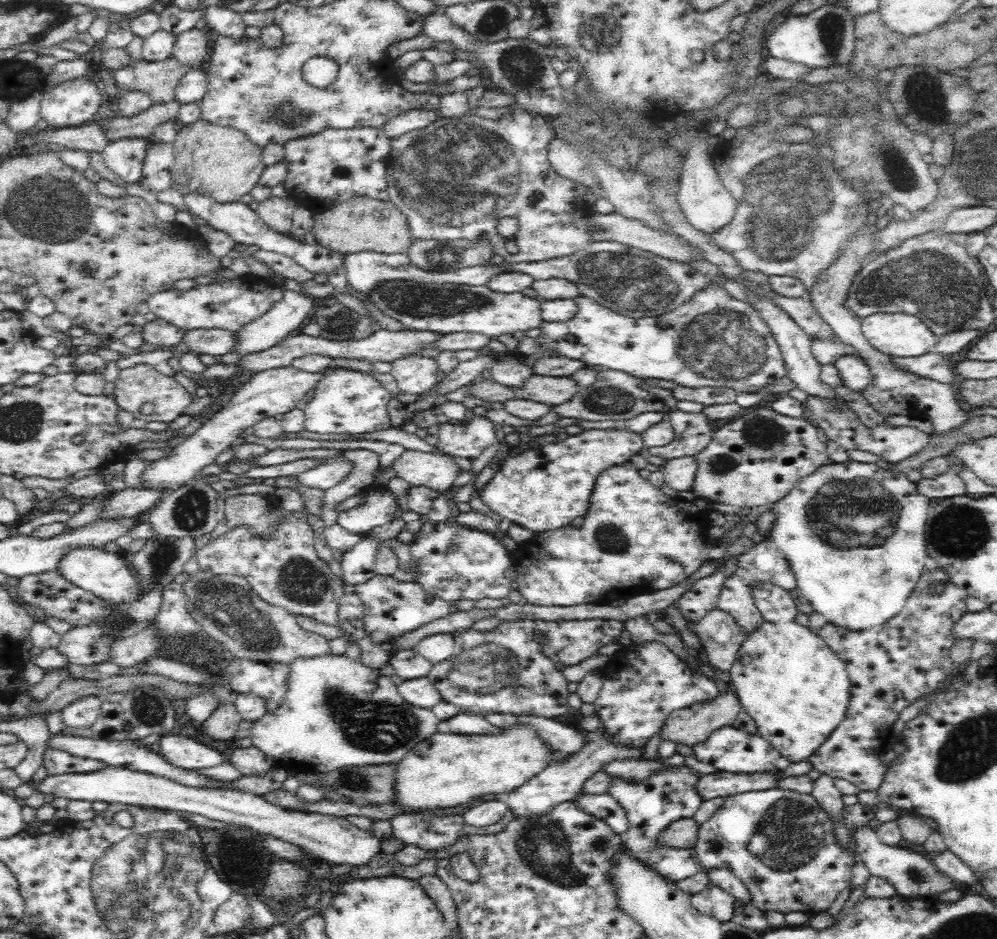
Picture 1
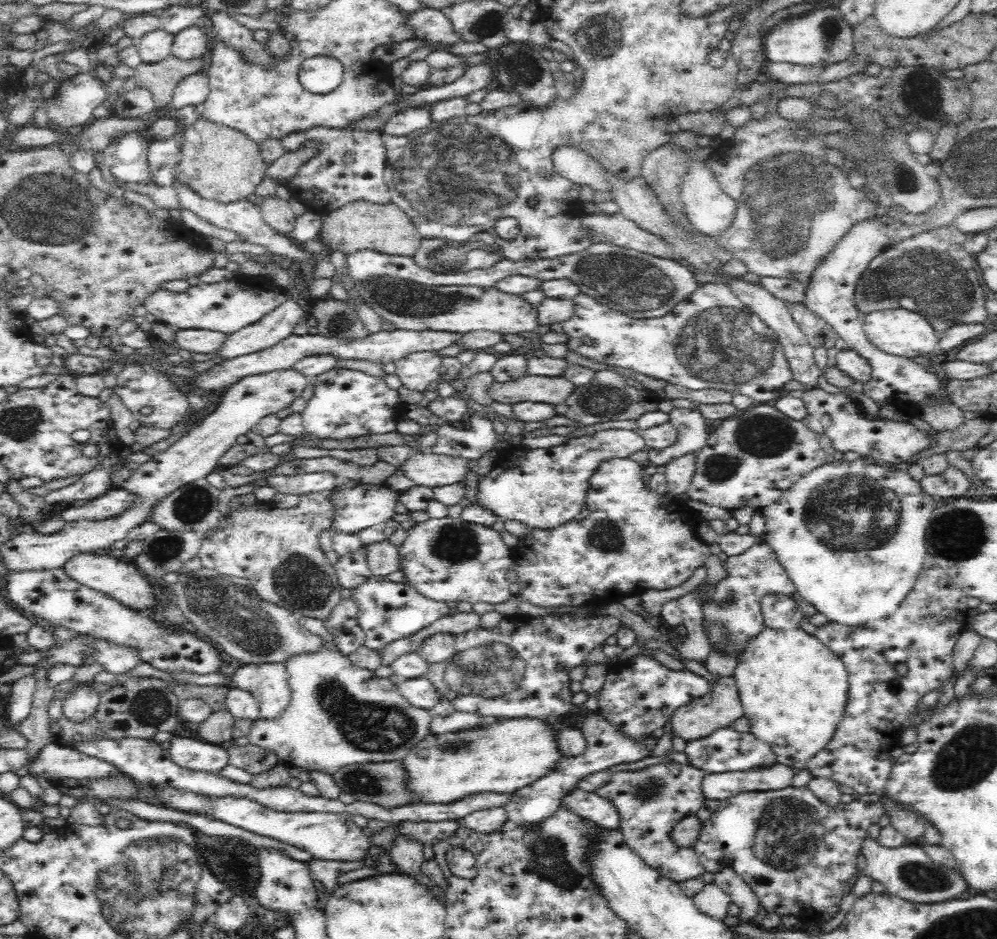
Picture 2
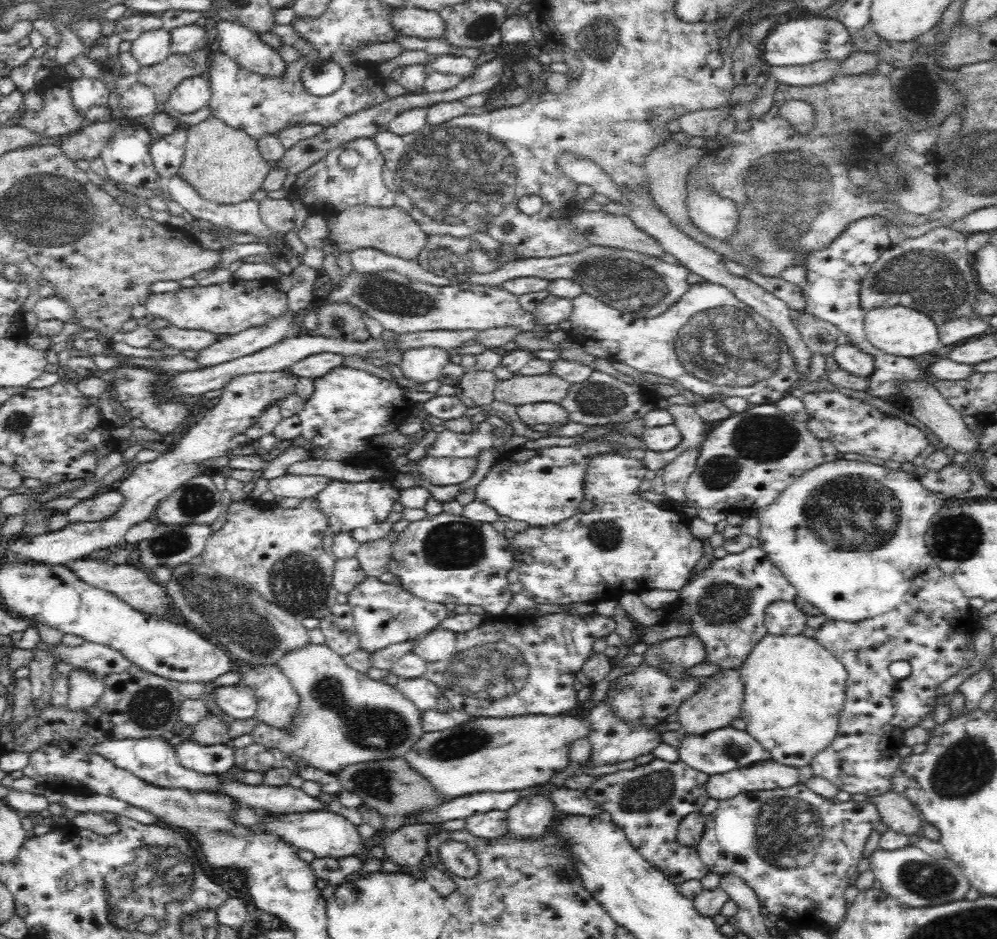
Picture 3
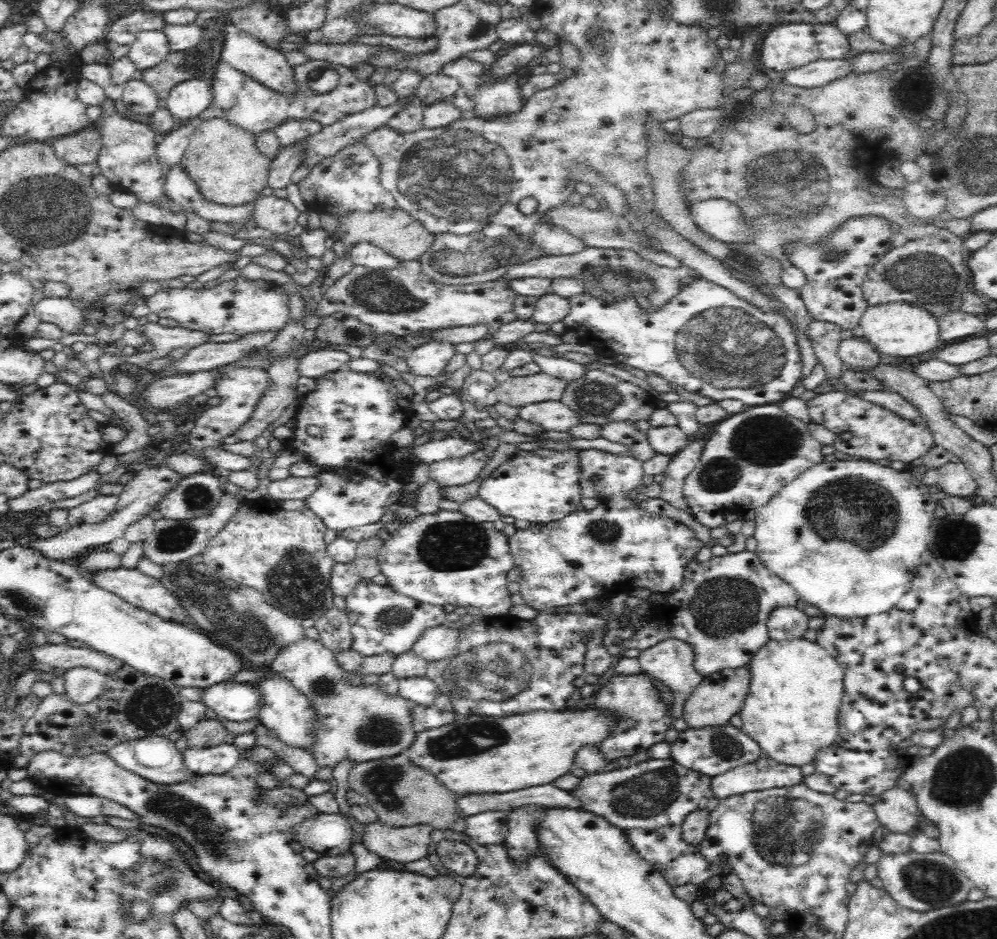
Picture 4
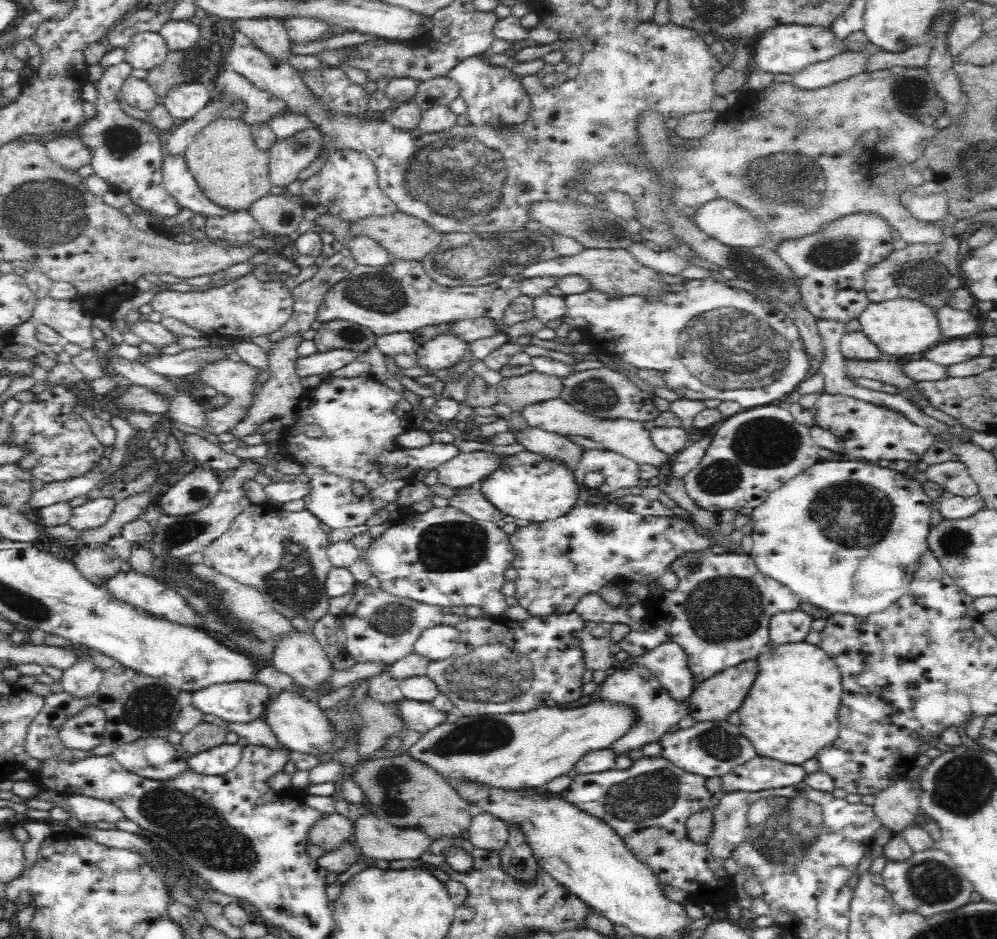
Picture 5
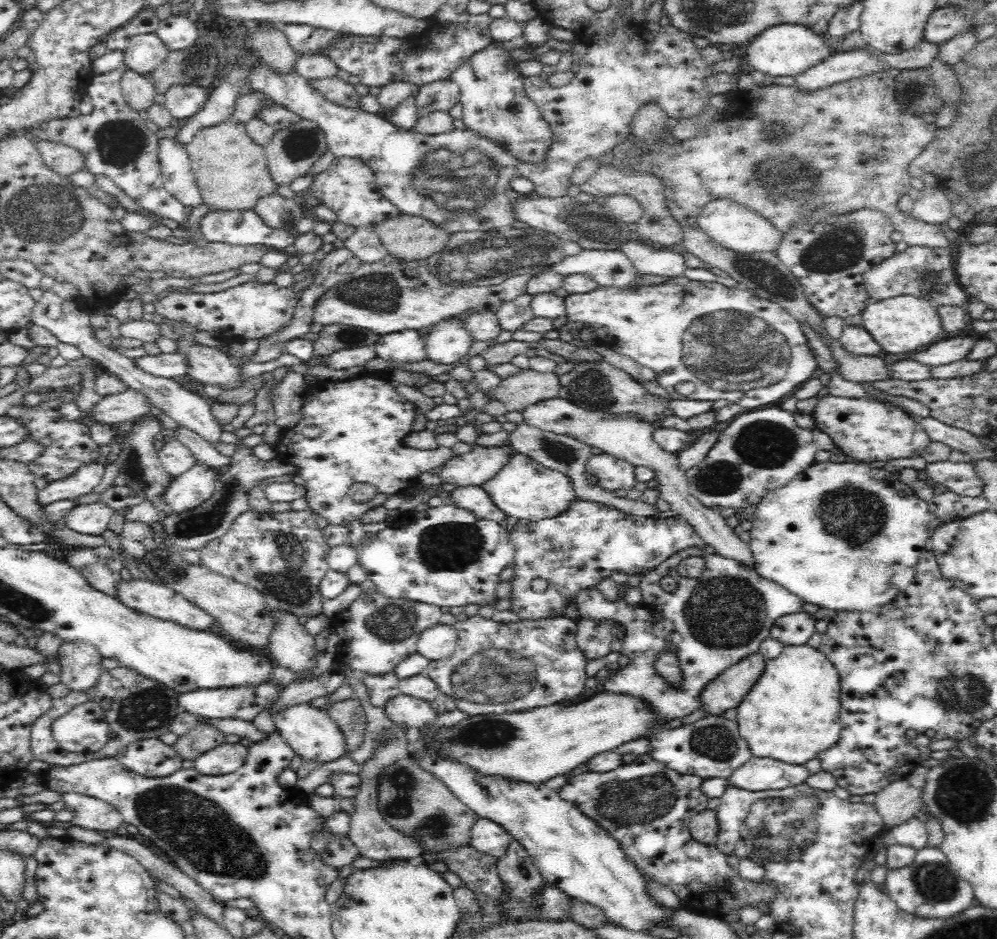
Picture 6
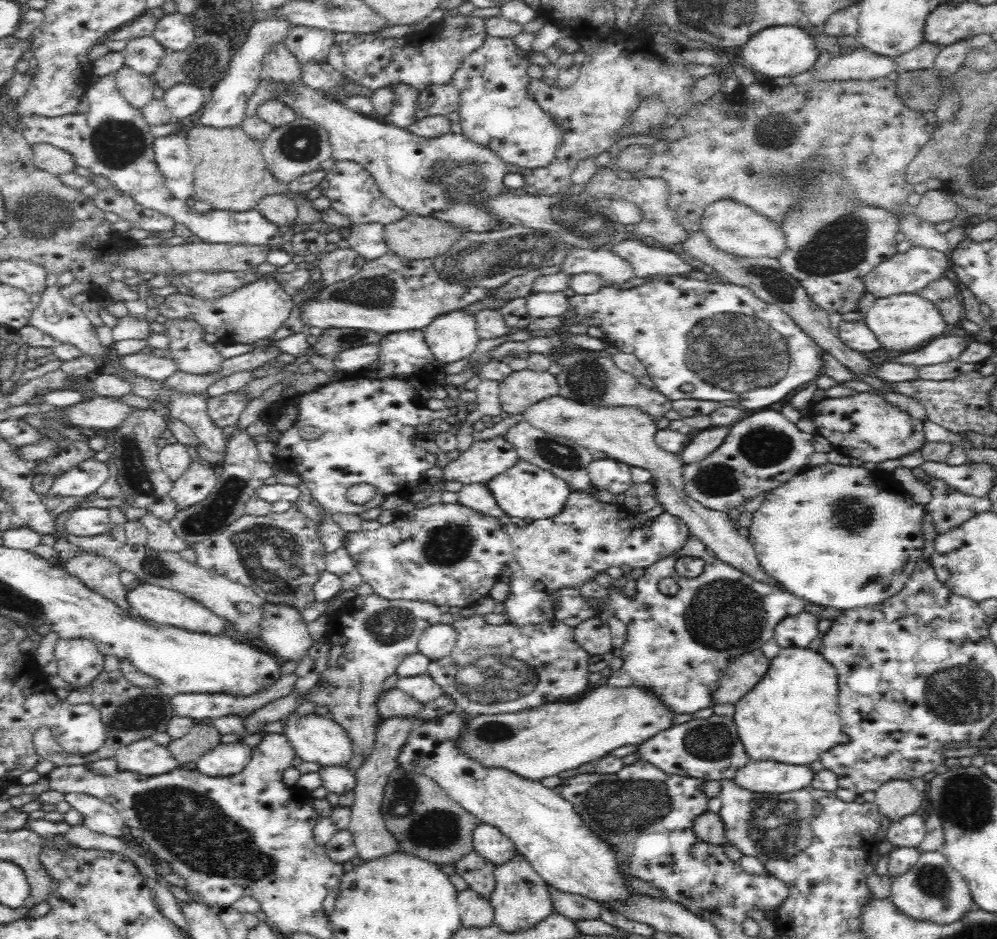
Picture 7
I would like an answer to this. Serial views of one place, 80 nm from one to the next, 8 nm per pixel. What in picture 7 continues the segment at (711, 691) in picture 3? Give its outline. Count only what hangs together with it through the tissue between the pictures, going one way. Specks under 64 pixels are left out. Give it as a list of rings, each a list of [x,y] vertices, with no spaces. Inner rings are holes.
[[[761,649],[740,654],[729,665],[729,670],[722,676],[719,686],[713,692],[713,702],[735,702],[744,694],[754,689],[765,678],[772,666],[772,658],[764,655]]]

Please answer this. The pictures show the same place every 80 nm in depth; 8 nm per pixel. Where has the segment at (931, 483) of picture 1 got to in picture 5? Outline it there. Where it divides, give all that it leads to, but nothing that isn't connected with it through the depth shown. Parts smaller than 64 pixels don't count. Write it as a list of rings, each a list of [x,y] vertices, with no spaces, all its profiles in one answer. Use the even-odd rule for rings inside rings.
[[[947,460],[940,464],[932,464],[925,470],[926,476],[932,482],[956,496],[974,496],[979,494],[978,485],[970,476],[968,467],[958,461]]]

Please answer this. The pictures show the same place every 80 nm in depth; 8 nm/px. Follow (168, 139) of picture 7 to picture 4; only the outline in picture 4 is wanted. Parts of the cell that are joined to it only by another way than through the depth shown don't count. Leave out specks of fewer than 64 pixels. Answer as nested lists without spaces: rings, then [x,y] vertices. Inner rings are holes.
[[[179,163],[165,175],[164,190],[168,198],[180,205],[184,212],[210,222],[240,222],[256,227],[253,211],[255,204],[246,206],[221,206],[200,194],[198,186]]]

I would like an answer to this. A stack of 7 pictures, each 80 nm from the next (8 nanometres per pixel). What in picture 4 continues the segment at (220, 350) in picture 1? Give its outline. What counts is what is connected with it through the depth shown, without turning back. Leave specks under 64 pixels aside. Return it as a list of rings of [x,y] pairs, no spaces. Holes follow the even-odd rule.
[[[154,322],[139,325],[137,328],[146,335],[146,340],[153,344],[152,352],[140,352],[132,356],[134,364],[146,370],[149,370],[148,365],[152,360],[166,357],[174,348],[180,348],[180,346],[194,348],[210,340],[210,335],[202,331],[188,330],[184,327],[172,328]]]

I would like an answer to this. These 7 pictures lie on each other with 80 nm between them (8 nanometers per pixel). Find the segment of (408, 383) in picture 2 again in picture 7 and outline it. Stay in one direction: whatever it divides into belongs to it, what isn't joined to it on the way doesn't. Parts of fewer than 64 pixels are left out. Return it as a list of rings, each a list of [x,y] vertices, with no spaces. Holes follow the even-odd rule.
[[[471,307],[438,314],[425,326],[423,333],[435,360],[440,364],[470,357],[481,341],[477,333],[475,311]]]

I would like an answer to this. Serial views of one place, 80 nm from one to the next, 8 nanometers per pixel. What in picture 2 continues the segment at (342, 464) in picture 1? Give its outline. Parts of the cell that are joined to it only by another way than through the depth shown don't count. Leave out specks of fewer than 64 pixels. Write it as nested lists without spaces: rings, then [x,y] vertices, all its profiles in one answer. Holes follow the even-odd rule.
[[[315,472],[315,473],[308,473],[308,474],[292,474],[292,475],[280,475],[275,474],[269,476],[266,479],[267,486],[271,486],[274,488],[276,493],[282,494],[292,494],[301,497],[305,494],[310,493],[327,493],[328,490],[332,490],[332,488],[336,487],[336,477],[332,475],[332,473],[326,472]]]

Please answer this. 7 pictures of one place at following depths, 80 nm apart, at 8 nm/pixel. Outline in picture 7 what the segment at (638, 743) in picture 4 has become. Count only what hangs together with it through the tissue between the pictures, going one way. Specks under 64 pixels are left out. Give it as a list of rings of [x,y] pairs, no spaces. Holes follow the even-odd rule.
[[[688,534],[686,542],[682,544],[680,550],[677,550],[676,553],[671,554],[669,557],[661,558],[658,562],[652,564],[652,566],[646,568],[643,576],[636,579],[636,592],[632,596],[626,595],[624,593],[623,587],[616,587],[612,584],[610,586],[604,587],[596,581],[586,582],[579,588],[581,590],[581,595],[584,598],[589,598],[590,601],[594,601],[596,603],[604,603],[604,611],[612,611],[616,618],[618,618],[623,624],[626,624],[627,626],[626,643],[621,647],[621,658],[624,664],[620,670],[613,672],[608,677],[607,685],[614,687],[650,687],[650,690],[654,691],[670,710],[678,713],[694,713],[698,712],[698,710],[702,710],[702,708],[712,707],[714,705],[712,694],[717,690],[722,676],[724,676],[729,670],[731,661],[734,660],[734,658],[740,656],[740,654],[750,653],[751,651],[761,649],[765,643],[774,641],[776,625],[782,622],[784,618],[796,616],[805,611],[807,602],[804,601],[804,599],[798,598],[797,596],[792,596],[792,593],[789,593],[786,590],[778,589],[778,587],[766,585],[751,579],[749,576],[746,576],[746,574],[741,574],[741,572],[733,566],[728,566],[726,563],[718,560],[717,557],[708,555],[708,553],[706,553],[707,551],[708,548],[704,542],[702,542],[699,538],[696,538],[694,535]],[[680,556],[693,556],[694,558],[701,558],[705,562],[703,571],[695,578],[681,577],[674,570],[674,563],[678,558],[680,558]],[[664,579],[676,581],[679,590],[675,595],[668,595],[660,590],[660,585]]]

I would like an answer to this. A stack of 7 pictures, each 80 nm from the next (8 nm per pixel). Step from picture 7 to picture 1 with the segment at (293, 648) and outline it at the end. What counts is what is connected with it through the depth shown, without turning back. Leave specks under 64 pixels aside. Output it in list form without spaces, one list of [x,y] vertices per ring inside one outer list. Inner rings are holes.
[[[332,653],[324,654],[317,658],[296,658],[290,662],[289,675],[287,676],[288,692],[282,701],[282,704],[276,709],[276,712],[266,713],[260,720],[253,721],[253,726],[249,737],[252,739],[252,746],[258,748],[266,756],[276,759],[278,765],[291,773],[300,772],[303,775],[329,773],[342,767],[380,765],[398,763],[404,759],[410,750],[413,750],[420,742],[423,742],[436,733],[436,726],[439,718],[431,711],[431,709],[418,708],[417,706],[408,704],[400,695],[397,686],[388,676],[381,676],[380,670],[372,670],[363,666],[359,661],[354,661],[345,655],[334,655]]]

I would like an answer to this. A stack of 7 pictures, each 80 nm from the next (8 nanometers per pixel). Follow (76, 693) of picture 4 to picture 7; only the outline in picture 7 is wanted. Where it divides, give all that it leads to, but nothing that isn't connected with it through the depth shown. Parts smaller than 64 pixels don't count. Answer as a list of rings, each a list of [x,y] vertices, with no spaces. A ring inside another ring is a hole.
[[[58,639],[54,647],[58,675],[74,689],[87,686],[103,670],[103,659],[98,648],[83,639]]]

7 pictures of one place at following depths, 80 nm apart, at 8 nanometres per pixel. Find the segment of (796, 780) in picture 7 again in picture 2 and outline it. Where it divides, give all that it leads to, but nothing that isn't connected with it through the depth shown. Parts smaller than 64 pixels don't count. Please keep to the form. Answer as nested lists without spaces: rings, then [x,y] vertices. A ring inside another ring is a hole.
[[[783,764],[729,773],[707,774],[702,781],[704,796],[710,800],[726,800],[746,791],[782,790],[792,786],[796,770]]]

